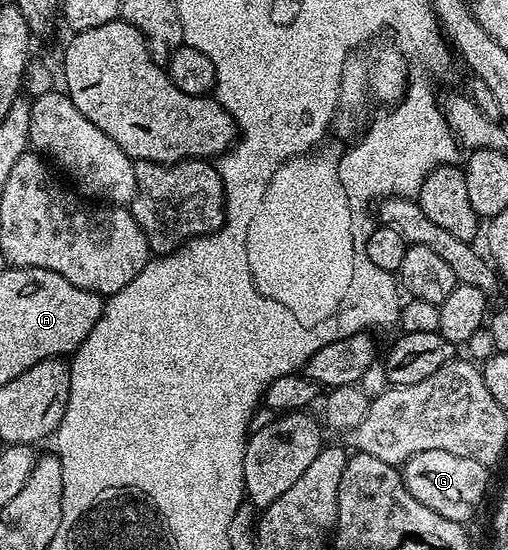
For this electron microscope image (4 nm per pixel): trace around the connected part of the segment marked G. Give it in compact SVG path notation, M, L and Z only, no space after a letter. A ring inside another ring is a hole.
M439 450L421 451L401 466L403 482L413 499L437 511L437 515L445 515L445 519L460 523L467 523L478 511L487 493L487 471L488 466L477 459L458 457Z

